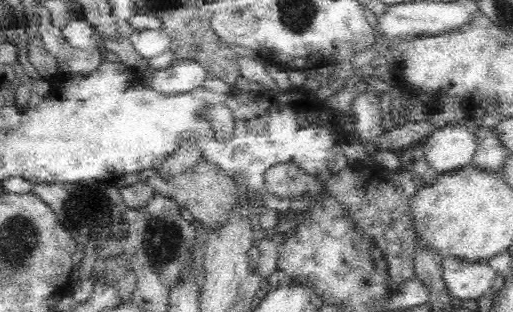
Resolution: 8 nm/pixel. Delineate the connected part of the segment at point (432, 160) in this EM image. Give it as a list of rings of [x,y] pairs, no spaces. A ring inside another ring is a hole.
[[[461,121],[461,124],[455,126],[437,128],[421,145],[425,163],[436,175],[472,165],[477,139],[474,136],[474,126]]]

